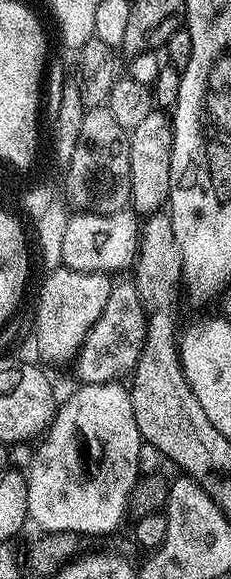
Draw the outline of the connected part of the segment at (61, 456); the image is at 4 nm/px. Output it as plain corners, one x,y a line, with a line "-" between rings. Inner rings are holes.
108,383
105,385
84,385
78,386
79,390
71,397
71,405
75,408
75,413
67,413
56,416
46,430
45,436
42,438
43,446
40,449
36,448
31,454
29,468
26,470
27,490
29,491
29,511
27,516
30,524
33,526
40,525
43,533
51,532
69,532
74,531
82,535
88,533
111,533
123,521
123,516
126,518
129,513
129,502
131,492
136,481
141,476
139,470
139,445
141,446
141,438
137,431
137,419
133,419
133,403
131,402
130,392
126,388
122,389
122,384

